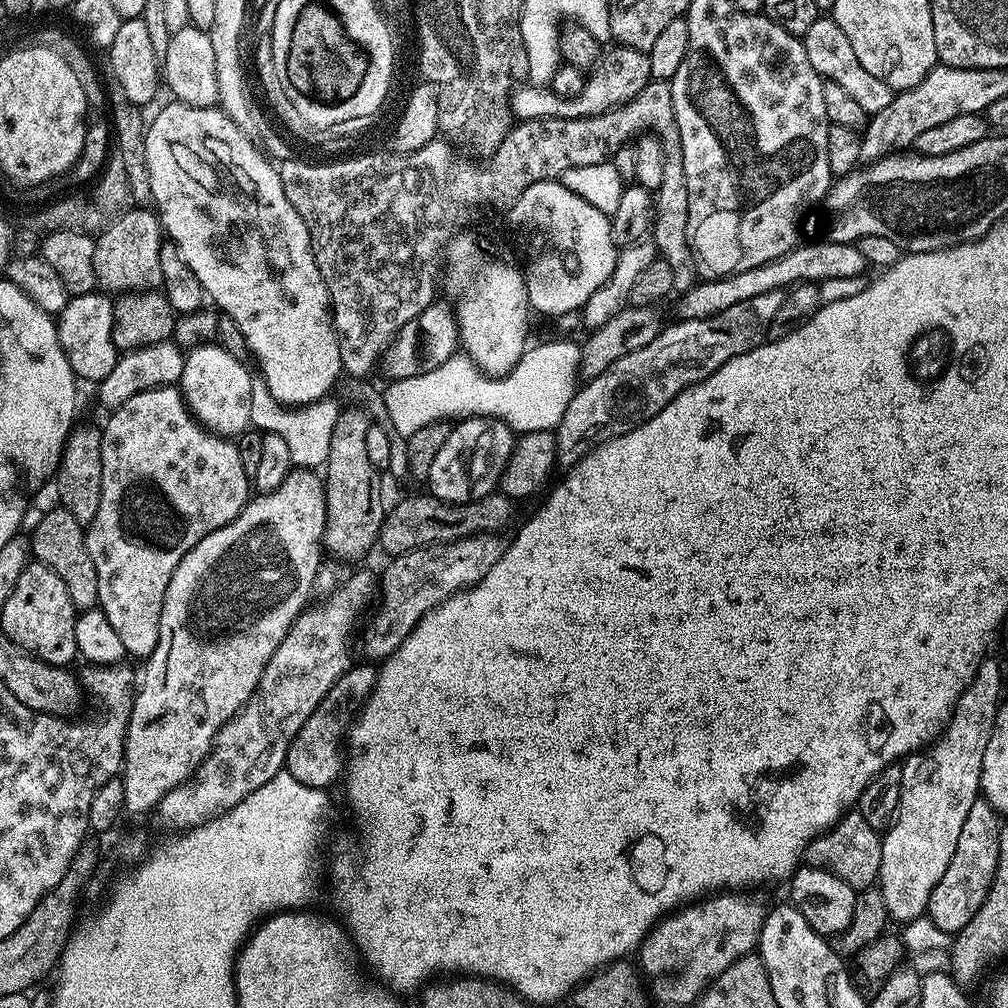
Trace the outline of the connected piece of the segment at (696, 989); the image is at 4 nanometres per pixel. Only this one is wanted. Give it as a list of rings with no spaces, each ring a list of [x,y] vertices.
[[[713,894],[665,916],[652,927],[638,949],[638,964],[645,977],[652,976],[664,1001],[693,1003],[713,977],[757,947],[762,908],[760,912],[759,902],[744,896]]]

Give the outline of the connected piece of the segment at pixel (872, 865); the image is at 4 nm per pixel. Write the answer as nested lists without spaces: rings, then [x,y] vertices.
[[[849,810],[840,817],[838,823],[821,832],[820,835],[814,837],[808,843],[803,859],[806,861],[807,867],[821,868],[827,872],[833,872],[838,878],[842,878],[842,882],[846,882],[846,886],[857,890],[871,888],[880,879],[883,845],[884,842],[881,833],[876,832],[874,826],[870,826],[870,822],[866,822],[866,818],[862,818],[862,814],[858,810]]]

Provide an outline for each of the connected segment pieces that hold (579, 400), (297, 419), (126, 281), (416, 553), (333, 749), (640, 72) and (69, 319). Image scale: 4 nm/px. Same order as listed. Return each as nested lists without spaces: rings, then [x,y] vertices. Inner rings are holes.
[[[783,291],[767,292],[758,294],[758,298],[746,298],[746,302],[738,302],[738,306],[730,306],[730,310],[722,310],[722,314],[714,318],[677,319],[676,324],[670,325],[669,328],[668,325],[661,327],[660,333],[646,346],[626,354],[626,358],[618,358],[618,362],[610,366],[610,370],[577,387],[570,406],[566,406],[566,414],[562,414],[562,422],[554,429],[557,465],[564,470],[571,468],[593,446],[642,426],[650,418],[654,418],[654,414],[661,412],[679,392],[686,390],[691,384],[702,382],[710,374],[714,374],[714,370],[730,362],[730,358],[738,358],[738,354],[746,354],[765,343],[767,331],[770,330],[770,324],[782,306],[784,297]]]
[[[259,372],[251,378],[251,425],[262,432],[273,432],[285,439],[293,463],[297,467],[318,468],[326,464],[330,452],[330,435],[340,406],[332,398],[315,400],[306,405],[284,405],[270,392],[265,376]]]
[[[133,207],[131,212],[122,214],[122,218],[118,218],[118,222],[111,224],[105,232],[99,233],[95,241],[94,274],[97,285],[105,293],[147,292],[163,285],[160,265],[162,229],[155,211],[147,207]]]
[[[475,532],[472,536],[463,536],[460,540],[452,540],[449,544],[427,544],[424,548],[415,548],[413,552],[403,552],[391,561],[392,565],[384,572],[384,590],[380,594],[380,605],[364,632],[364,652],[369,661],[382,662],[399,646],[416,628],[416,623],[432,608],[437,608],[443,600],[448,600],[458,591],[476,584],[498,562],[504,553],[506,544],[499,535],[491,532]]]
[[[363,663],[356,664],[353,668],[345,667],[340,675],[329,683],[332,685],[327,685],[314,714],[310,714],[302,730],[298,730],[298,734],[290,742],[284,759],[284,768],[291,776],[298,778],[302,786],[328,790],[335,780],[337,783],[341,779],[342,739],[364,701],[371,694],[373,686],[376,685],[377,669],[371,663]]]
[[[612,46],[609,52],[607,49],[601,55],[599,64],[585,79],[582,94],[560,100],[558,94],[552,92],[551,87],[522,86],[513,93],[512,112],[519,121],[597,116],[630,102],[630,98],[634,98],[634,94],[638,94],[638,90],[642,90],[642,86],[646,86],[651,79],[648,53],[623,46]]]
[[[99,291],[87,292],[72,296],[68,305],[55,317],[58,342],[62,342],[62,350],[70,362],[72,373],[81,381],[98,382],[114,370],[118,353],[112,342],[112,306],[113,301],[107,295]]]

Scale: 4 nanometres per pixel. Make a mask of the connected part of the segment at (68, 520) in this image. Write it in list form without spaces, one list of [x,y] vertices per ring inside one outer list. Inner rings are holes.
[[[53,506],[30,532],[30,552],[35,563],[45,564],[58,578],[62,578],[62,586],[66,586],[66,594],[70,594],[70,602],[77,610],[97,607],[98,574],[94,570],[94,562],[90,562],[90,554],[84,541],[85,525],[74,518],[66,509]]]

